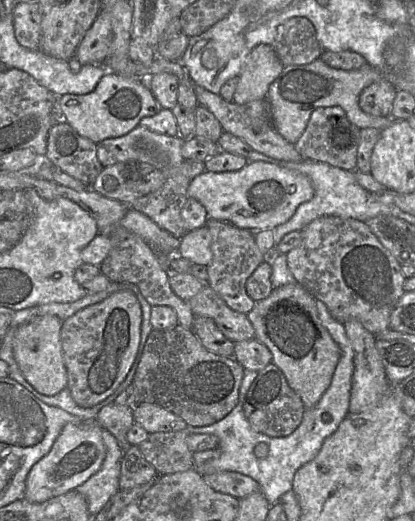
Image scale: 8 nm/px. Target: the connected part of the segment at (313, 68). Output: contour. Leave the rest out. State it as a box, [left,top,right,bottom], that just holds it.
[266,58,394,144]

